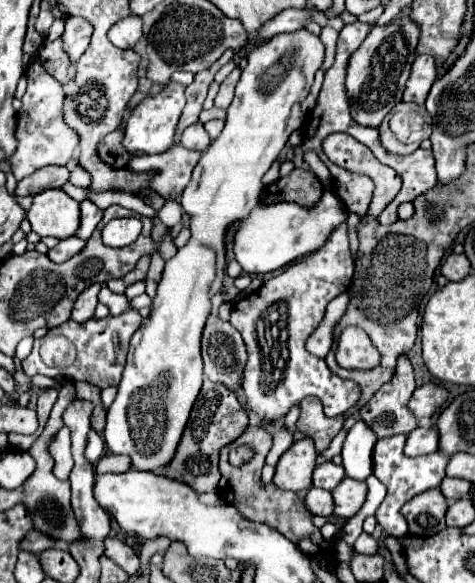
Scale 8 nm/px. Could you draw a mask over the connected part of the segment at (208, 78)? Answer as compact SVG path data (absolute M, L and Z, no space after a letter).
M226 51L222 53L222 57L212 65L208 67L206 71L200 71L194 75L194 81L186 87L186 107L184 107L184 113L180 117L180 123L178 123L178 133L176 133L176 143L180 143L180 133L188 127L188 125L194 125L198 121L198 115L202 111L202 103L206 99L206 93L208 93L208 85L212 83L214 79L214 73L226 65L230 59L234 57L234 51Z

